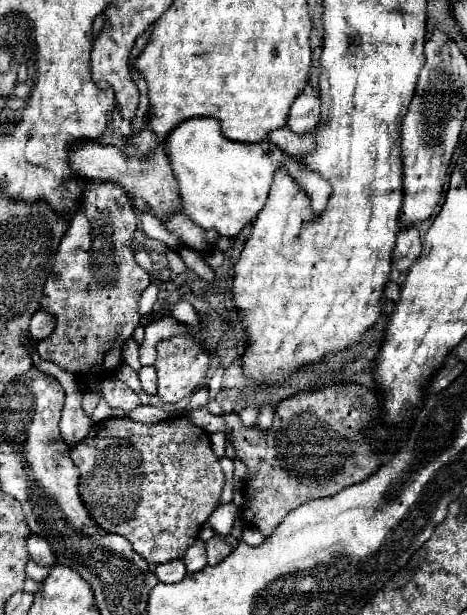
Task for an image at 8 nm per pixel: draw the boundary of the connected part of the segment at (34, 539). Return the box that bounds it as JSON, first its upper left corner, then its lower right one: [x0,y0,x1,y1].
[25,534,53,566]

